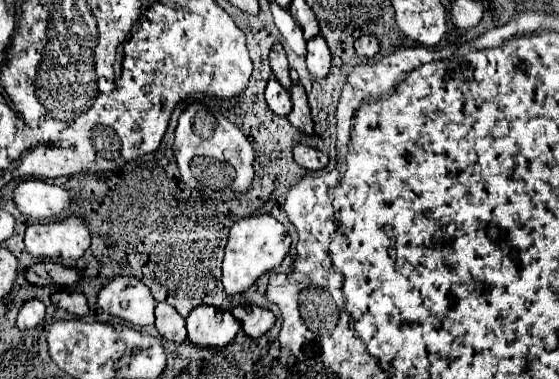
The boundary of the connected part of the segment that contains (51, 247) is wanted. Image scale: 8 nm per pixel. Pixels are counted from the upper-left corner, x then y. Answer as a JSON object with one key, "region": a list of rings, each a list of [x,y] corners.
{"region":[[[69,217],[59,223],[29,225],[25,231],[25,247],[33,257],[45,261],[79,259],[91,243],[83,219]]]}

